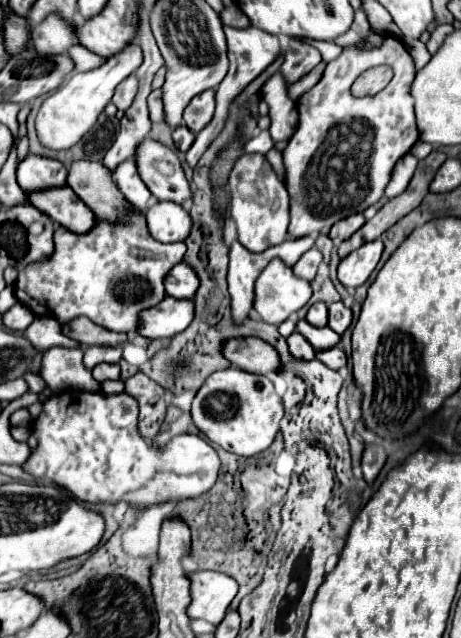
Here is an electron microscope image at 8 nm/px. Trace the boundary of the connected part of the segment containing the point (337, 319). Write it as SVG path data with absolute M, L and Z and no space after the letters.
M342 301L332 303L330 305L330 321L328 321L330 329L334 329L338 335L342 335L350 327L350 323L352 323L352 311Z

